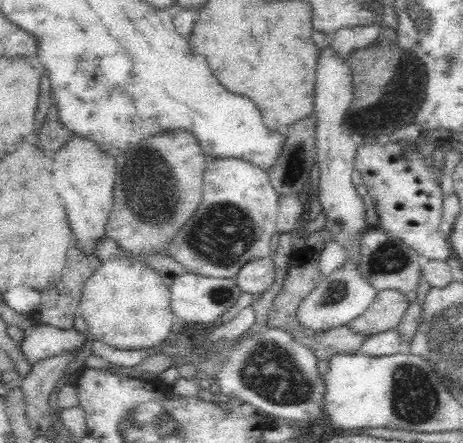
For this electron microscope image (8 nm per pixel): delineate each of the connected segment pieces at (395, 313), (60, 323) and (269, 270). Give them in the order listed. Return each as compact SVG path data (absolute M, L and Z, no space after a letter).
M395 288L378 291L368 308L347 325L358 334L374 335L394 329L411 299L412 295L402 294Z
M76 246L70 247L65 260L66 268L63 268L62 276L54 288L44 288L41 290L41 302L38 308L32 313L36 317L36 322L43 325L54 326L59 329L70 329L73 327L74 318L78 315L78 304L82 296L82 286L86 284L89 276L100 268L102 262L95 255L88 256L78 250Z
M274 254L247 262L235 276L238 288L252 295L266 292L274 282L275 262Z

